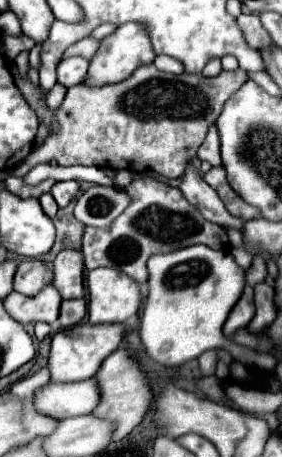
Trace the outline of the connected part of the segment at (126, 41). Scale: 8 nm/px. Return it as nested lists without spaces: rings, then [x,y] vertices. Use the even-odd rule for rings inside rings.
[[[138,23],[120,25],[112,35],[108,35],[108,37],[104,37],[100,41],[100,47],[98,47],[96,55],[90,59],[90,69],[88,69],[86,81],[82,85],[86,85],[86,87],[102,87],[102,85],[112,85],[112,83],[124,81],[140,65],[152,63],[154,57],[156,55],[152,51],[150,37],[148,37],[148,33],[146,33],[146,29],[142,25],[138,25]]]

